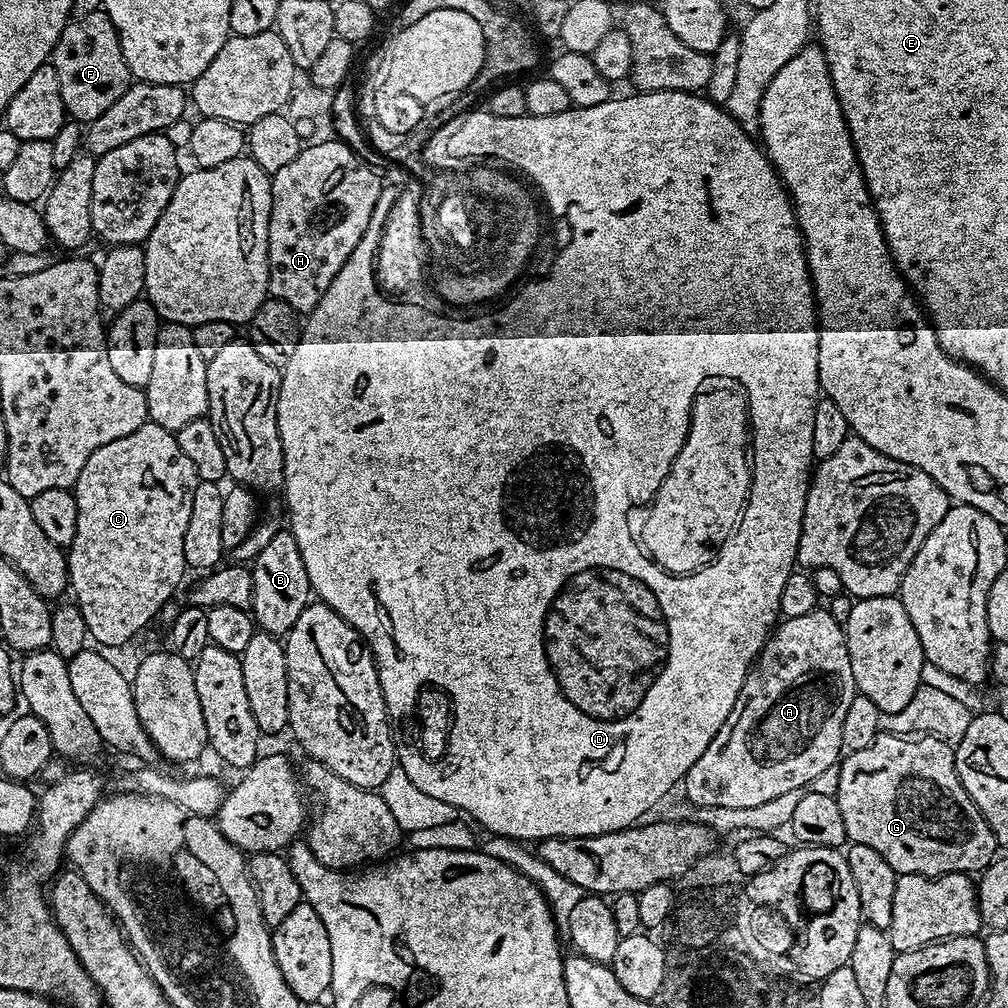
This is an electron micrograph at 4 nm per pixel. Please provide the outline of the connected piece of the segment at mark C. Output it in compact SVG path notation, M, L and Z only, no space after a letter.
M154 423L143 424L134 430L134 434L126 434L126 438L118 438L118 442L106 442L82 466L82 474L78 474L74 485L74 495L78 506L78 530L74 534L72 543L67 545L66 555L68 558L68 583L71 595L74 597L75 604L82 610L82 618L86 618L89 637L96 640L105 649L120 648L127 640L132 640L156 615L160 612L160 607L171 598L176 592L176 587L180 584L180 579L186 573L184 562L184 551L182 542L186 538L186 522L190 522L190 502L194 498L194 490L198 483L198 477L194 470L194 462L182 454L182 446L178 446L175 435L167 432L162 426Z

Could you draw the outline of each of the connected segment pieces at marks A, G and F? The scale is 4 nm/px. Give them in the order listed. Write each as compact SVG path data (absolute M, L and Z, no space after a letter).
M817 606L810 614L798 614L798 618L784 618L777 623L769 636L764 649L756 655L752 662L752 668L746 674L742 682L742 690L734 702L734 710L722 722L722 730L714 734L710 746L702 750L702 758L690 766L690 770L685 774L682 781L682 789L686 795L687 803L696 805L697 808L702 806L762 806L762 802L770 802L778 798L781 794L786 794L790 790L799 788L807 789L814 778L823 772L831 772L837 767L838 761L842 756L844 743L842 742L842 721L846 718L846 710L850 702L854 702L857 695L856 683L854 682L854 670L850 670L850 654L848 653L848 638L844 634L844 625L839 624L828 613L827 607Z
M881 734L874 742L870 742L870 746L866 746L866 750L848 752L839 761L838 771L840 777L835 797L838 802L838 810L842 810L842 822L846 822L848 840L854 844L870 846L870 850L878 850L878 854L882 854L882 858L886 858L886 862L890 862L890 866L897 874L901 876L945 876L951 872L979 874L993 860L997 859L998 845L994 838L994 830L990 830L986 818L978 810L978 806L970 798L970 794L966 794L966 790L956 773L956 754L949 741L931 734L924 734L919 738L909 738L904 734Z
M103 10L86 14L86 18L69 19L54 46L50 63L58 74L65 113L76 122L91 122L98 114L110 110L130 83L116 28Z

